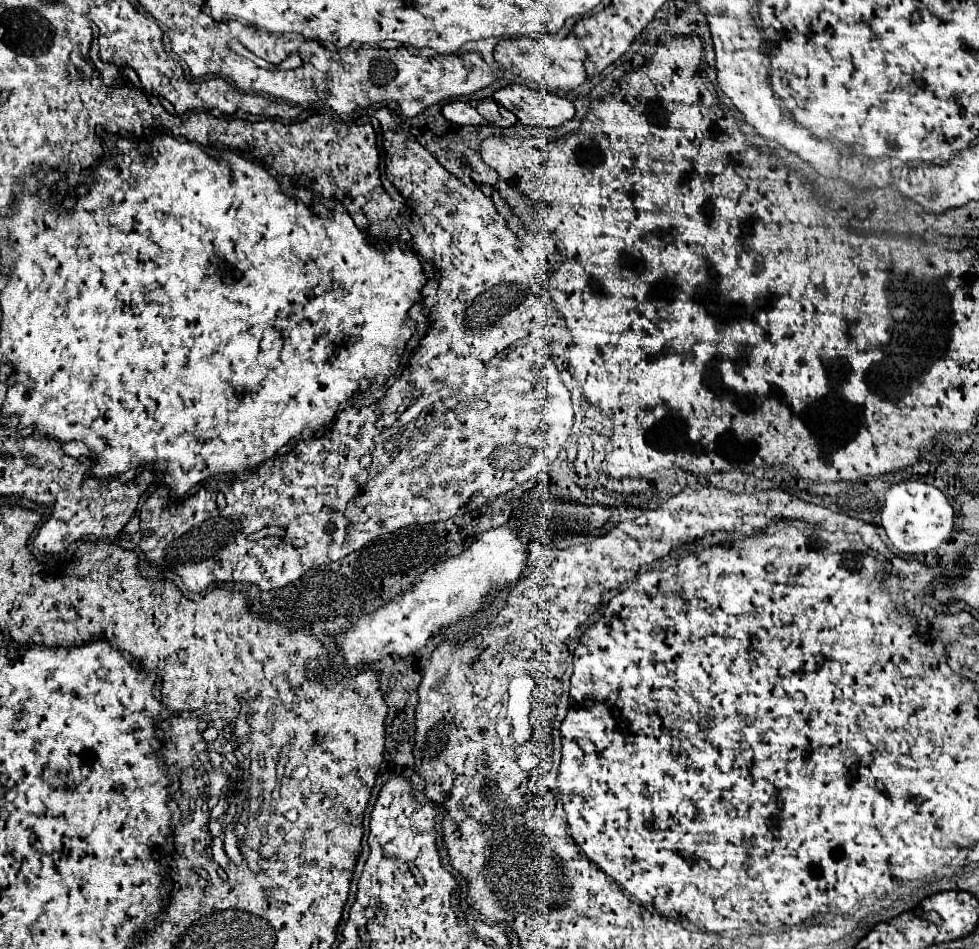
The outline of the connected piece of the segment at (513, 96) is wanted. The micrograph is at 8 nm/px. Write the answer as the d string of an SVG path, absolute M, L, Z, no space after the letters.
M512 83L494 91L492 99L512 111L524 125L558 127L574 117L574 105L554 93L528 89L524 85Z

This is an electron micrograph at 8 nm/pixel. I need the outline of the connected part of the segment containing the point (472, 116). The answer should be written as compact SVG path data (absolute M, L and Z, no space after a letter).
M452 101L446 103L442 107L442 115L458 125L482 125L482 123L490 123L486 121L478 111L478 101Z

